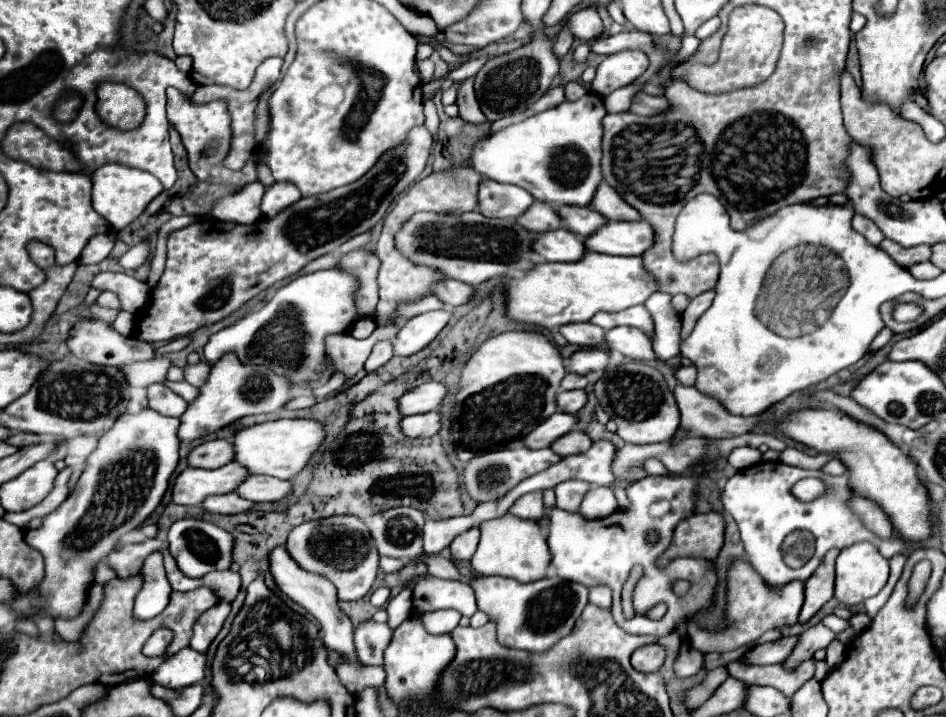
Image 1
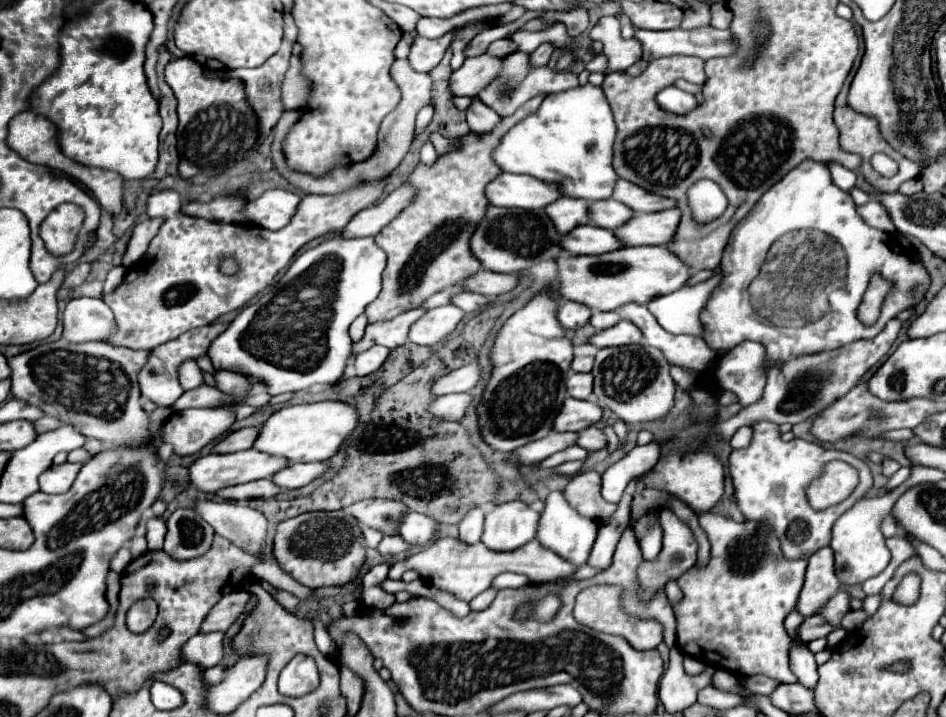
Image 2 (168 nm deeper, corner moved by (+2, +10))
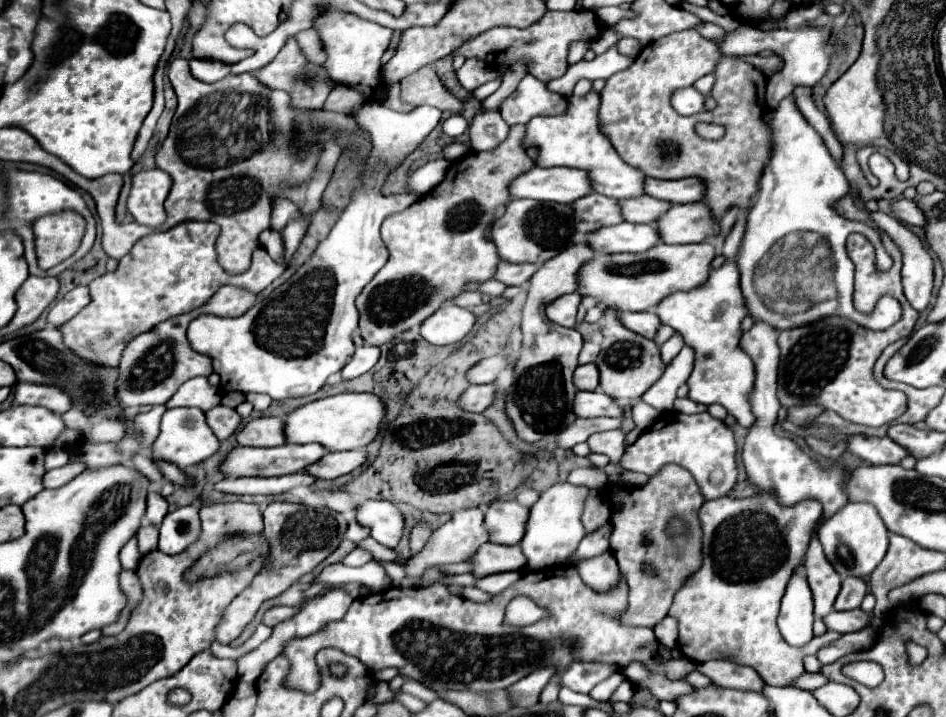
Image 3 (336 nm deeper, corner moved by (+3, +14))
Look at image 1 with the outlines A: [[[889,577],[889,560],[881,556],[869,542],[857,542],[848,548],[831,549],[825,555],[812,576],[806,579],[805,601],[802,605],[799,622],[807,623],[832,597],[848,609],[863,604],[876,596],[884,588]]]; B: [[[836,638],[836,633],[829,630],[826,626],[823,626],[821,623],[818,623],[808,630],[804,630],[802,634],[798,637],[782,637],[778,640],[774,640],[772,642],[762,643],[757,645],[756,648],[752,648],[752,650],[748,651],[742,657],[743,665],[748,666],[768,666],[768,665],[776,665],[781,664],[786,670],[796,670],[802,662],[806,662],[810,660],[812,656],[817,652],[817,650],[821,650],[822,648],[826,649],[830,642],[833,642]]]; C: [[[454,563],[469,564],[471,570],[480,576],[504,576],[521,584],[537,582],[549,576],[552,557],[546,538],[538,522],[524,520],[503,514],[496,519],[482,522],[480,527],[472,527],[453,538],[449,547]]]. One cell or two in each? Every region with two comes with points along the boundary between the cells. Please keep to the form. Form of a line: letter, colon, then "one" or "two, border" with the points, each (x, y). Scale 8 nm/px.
A: two, border (840, 550), (834, 562), (833, 596)
B: two, border (797, 637), (791, 651), (780, 663)
C: two, border (479, 527), (476, 549), (468, 563)

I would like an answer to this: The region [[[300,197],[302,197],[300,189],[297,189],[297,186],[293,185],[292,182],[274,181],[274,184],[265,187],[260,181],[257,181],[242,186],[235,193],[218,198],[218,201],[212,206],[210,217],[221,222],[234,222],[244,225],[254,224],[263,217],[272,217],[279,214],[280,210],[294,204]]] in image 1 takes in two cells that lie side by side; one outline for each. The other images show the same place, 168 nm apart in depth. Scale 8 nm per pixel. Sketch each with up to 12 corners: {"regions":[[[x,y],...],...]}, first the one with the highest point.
{"regions":[[[261,182],[218,198],[211,219],[254,224],[262,218]],[[274,181],[261,201],[262,218],[294,204],[300,189],[292,182]]]}

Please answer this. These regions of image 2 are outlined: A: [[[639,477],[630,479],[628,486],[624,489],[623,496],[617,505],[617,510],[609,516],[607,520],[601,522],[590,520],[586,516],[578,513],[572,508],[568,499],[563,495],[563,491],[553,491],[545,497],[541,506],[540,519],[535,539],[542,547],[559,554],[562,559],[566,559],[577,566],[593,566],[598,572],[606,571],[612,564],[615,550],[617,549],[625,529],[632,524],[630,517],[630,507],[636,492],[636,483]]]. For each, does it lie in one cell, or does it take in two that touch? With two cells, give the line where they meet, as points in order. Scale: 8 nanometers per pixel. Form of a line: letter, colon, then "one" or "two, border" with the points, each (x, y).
A: two, border (600, 522), (595, 539), (589, 549), (587, 564)

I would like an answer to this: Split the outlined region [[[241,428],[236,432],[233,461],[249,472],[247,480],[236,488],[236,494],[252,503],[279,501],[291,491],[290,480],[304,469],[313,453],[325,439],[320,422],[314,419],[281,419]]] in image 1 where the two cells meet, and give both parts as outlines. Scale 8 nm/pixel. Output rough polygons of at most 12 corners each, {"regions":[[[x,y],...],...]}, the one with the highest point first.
{"regions":[[[314,419],[236,432],[233,461],[290,481],[325,439]],[[248,475],[236,494],[252,503],[279,501],[290,481]]]}

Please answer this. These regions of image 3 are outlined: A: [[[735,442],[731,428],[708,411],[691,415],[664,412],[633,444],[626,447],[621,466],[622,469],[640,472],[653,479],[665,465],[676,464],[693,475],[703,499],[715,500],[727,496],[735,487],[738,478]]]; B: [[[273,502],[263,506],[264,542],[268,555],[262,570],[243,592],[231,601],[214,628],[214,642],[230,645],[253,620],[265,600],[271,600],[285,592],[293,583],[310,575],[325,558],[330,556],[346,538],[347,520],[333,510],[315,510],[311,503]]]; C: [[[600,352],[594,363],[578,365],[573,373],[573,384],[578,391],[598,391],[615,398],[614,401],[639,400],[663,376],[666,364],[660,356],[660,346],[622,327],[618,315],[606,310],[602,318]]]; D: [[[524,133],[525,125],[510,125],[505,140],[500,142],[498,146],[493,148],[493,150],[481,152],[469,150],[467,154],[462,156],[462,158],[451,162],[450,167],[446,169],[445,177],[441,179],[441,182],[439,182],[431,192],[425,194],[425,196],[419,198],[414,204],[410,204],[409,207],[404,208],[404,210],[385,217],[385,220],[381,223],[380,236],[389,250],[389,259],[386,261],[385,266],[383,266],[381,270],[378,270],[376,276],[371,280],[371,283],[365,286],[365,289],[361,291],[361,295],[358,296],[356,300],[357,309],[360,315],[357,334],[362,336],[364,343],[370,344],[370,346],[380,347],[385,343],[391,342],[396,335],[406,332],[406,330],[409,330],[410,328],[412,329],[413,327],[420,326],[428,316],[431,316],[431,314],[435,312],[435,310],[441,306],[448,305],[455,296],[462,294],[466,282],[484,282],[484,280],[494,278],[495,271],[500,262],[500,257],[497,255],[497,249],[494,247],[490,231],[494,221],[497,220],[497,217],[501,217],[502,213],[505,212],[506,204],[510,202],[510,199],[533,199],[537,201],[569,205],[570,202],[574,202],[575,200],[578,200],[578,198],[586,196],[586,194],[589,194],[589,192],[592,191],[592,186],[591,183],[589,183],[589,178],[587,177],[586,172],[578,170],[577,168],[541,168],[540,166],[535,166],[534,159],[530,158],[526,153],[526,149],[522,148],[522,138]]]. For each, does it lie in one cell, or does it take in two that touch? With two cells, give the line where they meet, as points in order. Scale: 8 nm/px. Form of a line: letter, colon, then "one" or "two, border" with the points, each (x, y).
A: one
B: one
C: two, border (594, 363), (598, 372), (597, 390)
D: two, border (533, 165), (522, 171), (508, 184), (507, 190), (510, 198)

